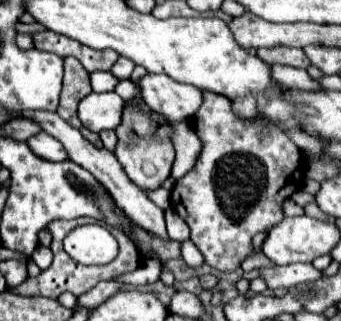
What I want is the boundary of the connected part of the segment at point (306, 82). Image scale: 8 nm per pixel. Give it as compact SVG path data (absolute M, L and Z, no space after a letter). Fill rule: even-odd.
M270 66L272 70L272 78L286 84L286 86L292 86L292 88L302 88L302 90L322 90L310 76L306 70L300 70L300 68L292 68L292 66Z

